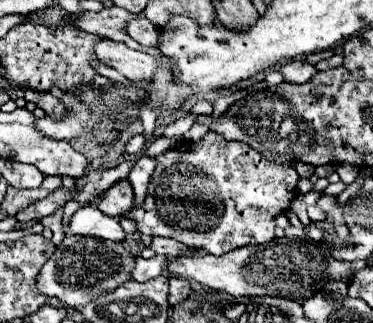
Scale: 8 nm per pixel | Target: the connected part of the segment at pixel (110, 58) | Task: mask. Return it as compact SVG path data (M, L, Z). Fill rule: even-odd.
M116 41L96 43L94 53L102 63L106 63L108 67L114 67L116 71L120 71L124 77L132 81L152 83L158 65L166 65L172 71L172 61L166 55L156 59L150 53L132 51L124 43L116 43Z

